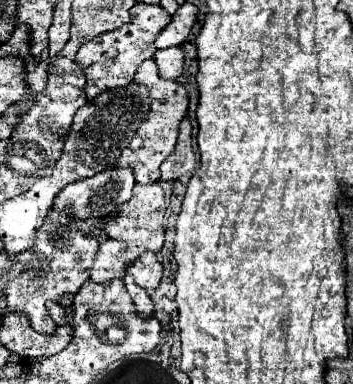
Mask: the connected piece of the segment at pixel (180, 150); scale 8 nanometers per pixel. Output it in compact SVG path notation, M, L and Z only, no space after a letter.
M184 118L180 122L180 136L178 136L176 150L162 162L160 182L174 182L174 180L196 170L194 152L192 152L192 144L190 144L190 132L192 132L190 120Z

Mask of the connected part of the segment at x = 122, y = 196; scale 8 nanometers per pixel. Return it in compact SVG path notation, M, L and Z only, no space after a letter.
M108 168L88 180L78 180L74 184L68 184L54 200L52 210L62 212L62 210L70 210L70 216L74 220L88 220L88 218L100 218L110 214L116 206L120 206L122 202L128 202L132 198L132 186L134 186L134 174L130 168Z

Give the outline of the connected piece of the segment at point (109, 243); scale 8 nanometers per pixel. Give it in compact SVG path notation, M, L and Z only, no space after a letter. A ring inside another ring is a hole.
M108 239L100 244L92 272L90 272L90 280L92 282L110 282L114 278L118 278L126 264L122 260L118 260L118 252L124 250L126 245L119 240Z

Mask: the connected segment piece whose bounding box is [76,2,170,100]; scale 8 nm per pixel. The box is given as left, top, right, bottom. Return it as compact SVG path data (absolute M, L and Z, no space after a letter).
M136 2L130 12L130 22L124 24L124 28L104 32L88 40L86 44L82 44L76 54L76 62L86 76L86 98L94 100L102 92L124 88L126 84L130 84L138 66L146 58L152 58L152 54L156 52L154 40L158 38L162 28L166 28L168 24L170 24L170 14L166 14L164 8Z

